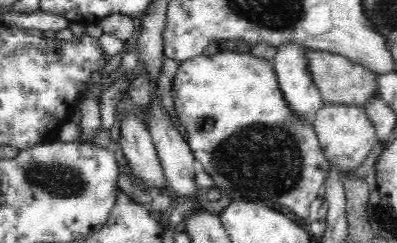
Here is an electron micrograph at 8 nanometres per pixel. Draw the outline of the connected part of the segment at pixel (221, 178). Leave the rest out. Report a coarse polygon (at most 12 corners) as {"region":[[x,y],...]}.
{"region":[[179,62],[176,117],[213,187],[308,225],[329,161],[275,62]]}

